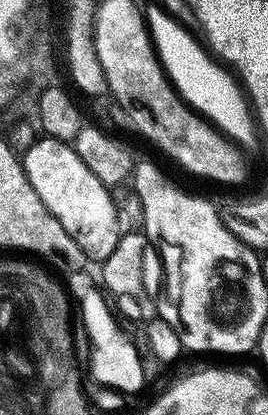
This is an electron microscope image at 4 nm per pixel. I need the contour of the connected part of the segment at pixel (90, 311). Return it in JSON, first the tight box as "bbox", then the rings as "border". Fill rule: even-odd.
{"bbox":[66,270,144,393],"border":[[[71,270],[67,275],[66,288],[69,296],[76,302],[78,301],[82,311],[82,321],[84,329],[90,339],[92,345],[92,359],[90,367],[93,377],[102,385],[132,393],[138,390],[144,383],[144,367],[140,359],[139,353],[131,344],[131,338],[127,335],[120,337],[116,333],[116,329],[121,324],[116,320],[112,325],[115,314],[110,311],[104,297],[105,294],[101,288],[94,283],[93,277],[88,273],[89,270]]]}

